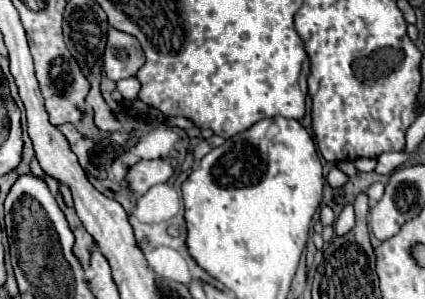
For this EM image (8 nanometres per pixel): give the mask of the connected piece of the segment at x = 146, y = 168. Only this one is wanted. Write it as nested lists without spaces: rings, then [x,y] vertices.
[[[168,159],[156,161],[138,161],[126,173],[126,187],[134,193],[146,193],[152,185],[166,183],[172,177],[174,169]]]

